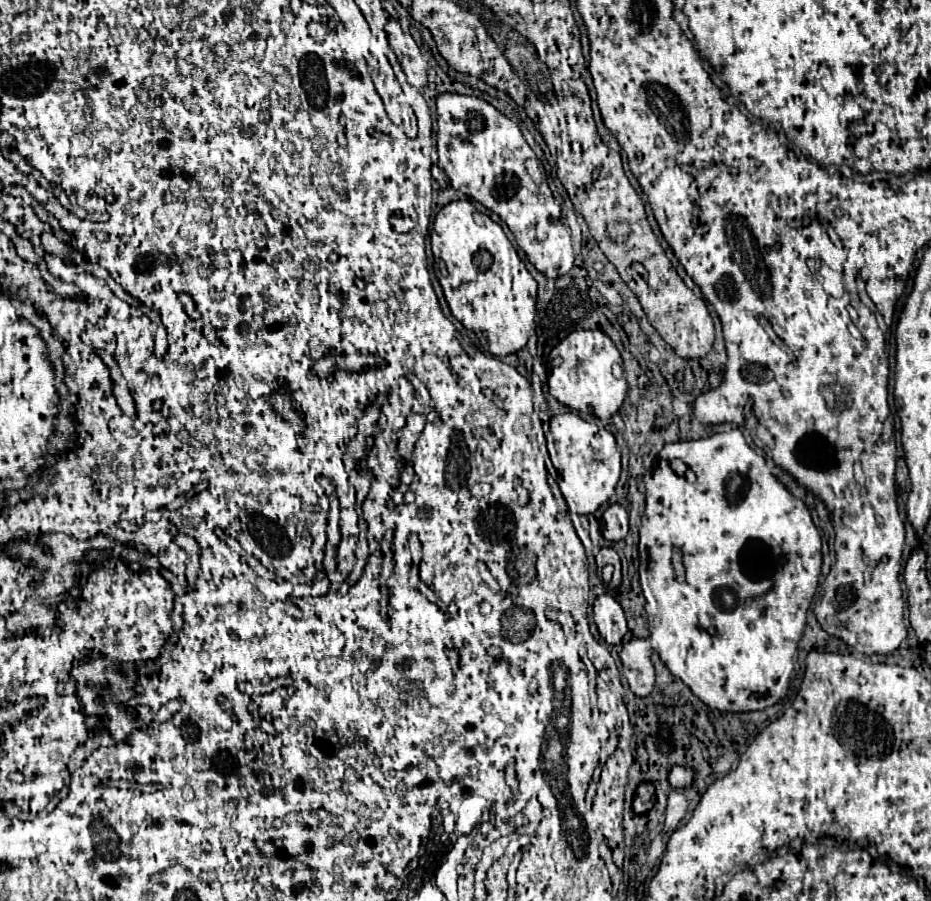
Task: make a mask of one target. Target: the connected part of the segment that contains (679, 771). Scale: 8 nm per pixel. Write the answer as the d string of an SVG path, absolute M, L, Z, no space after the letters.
M673 765L673 767L669 769L669 783L671 783L673 787L687 787L687 785L693 783L693 773L691 773L689 769L685 769L685 767Z

